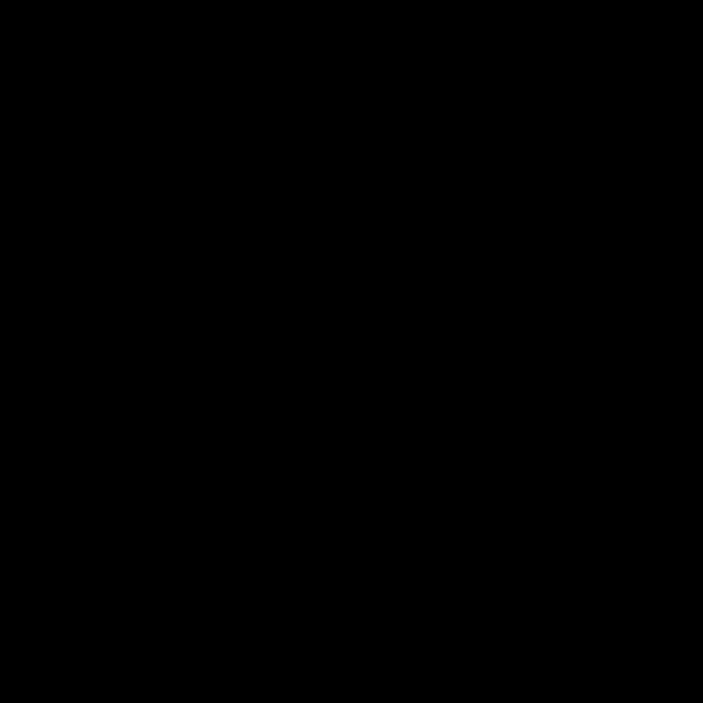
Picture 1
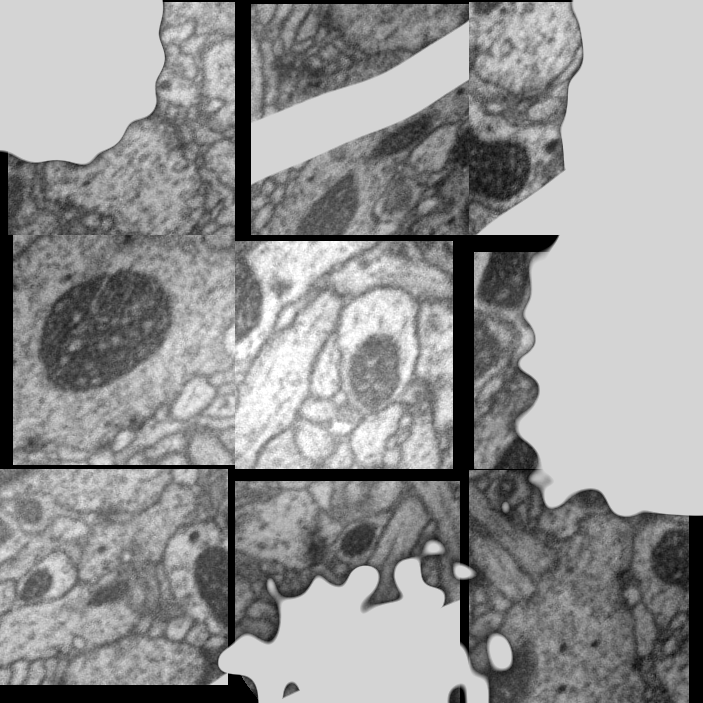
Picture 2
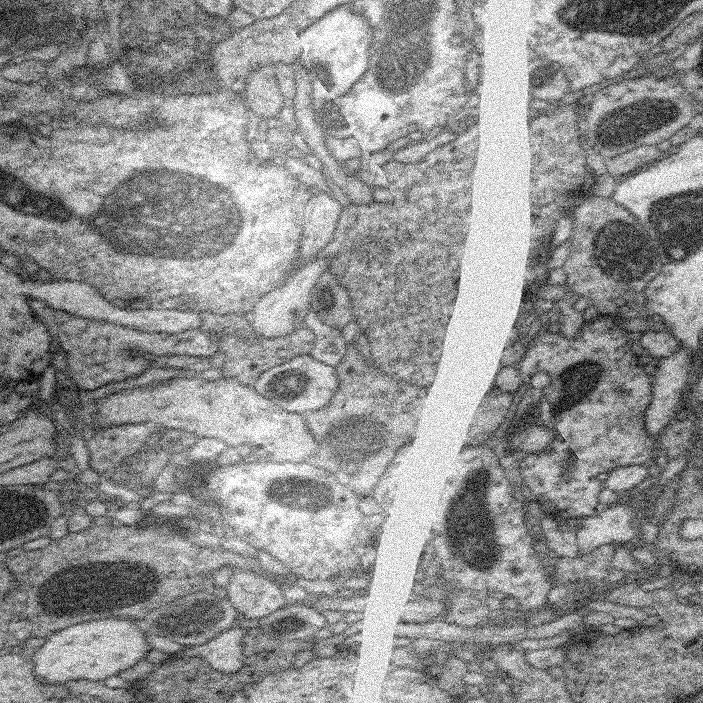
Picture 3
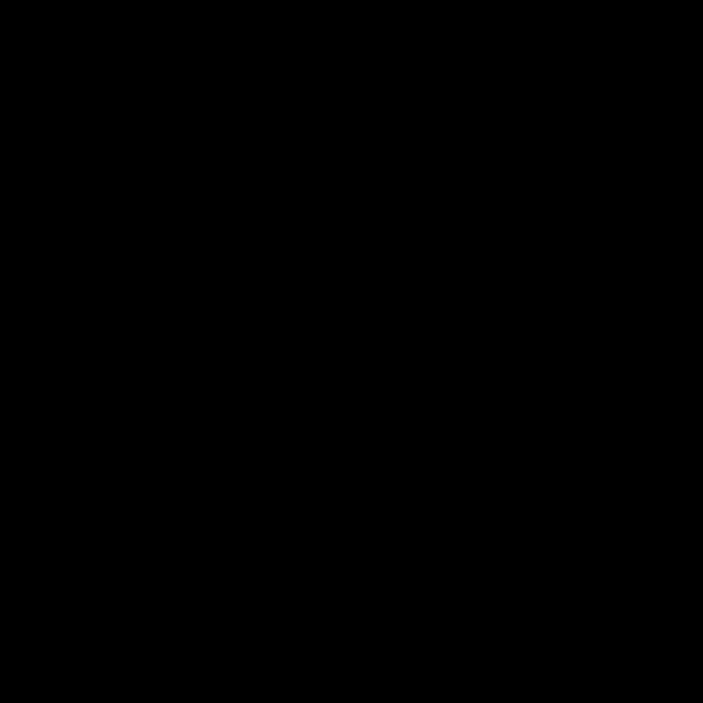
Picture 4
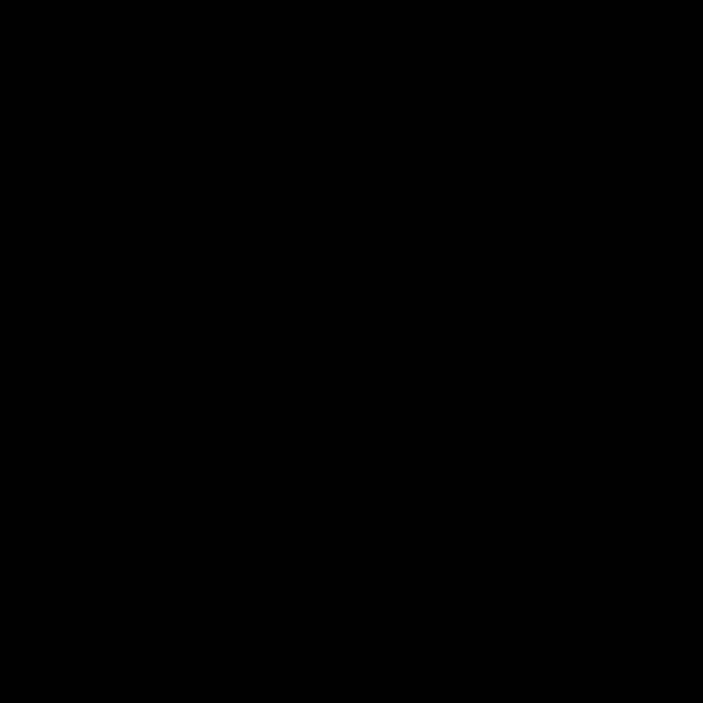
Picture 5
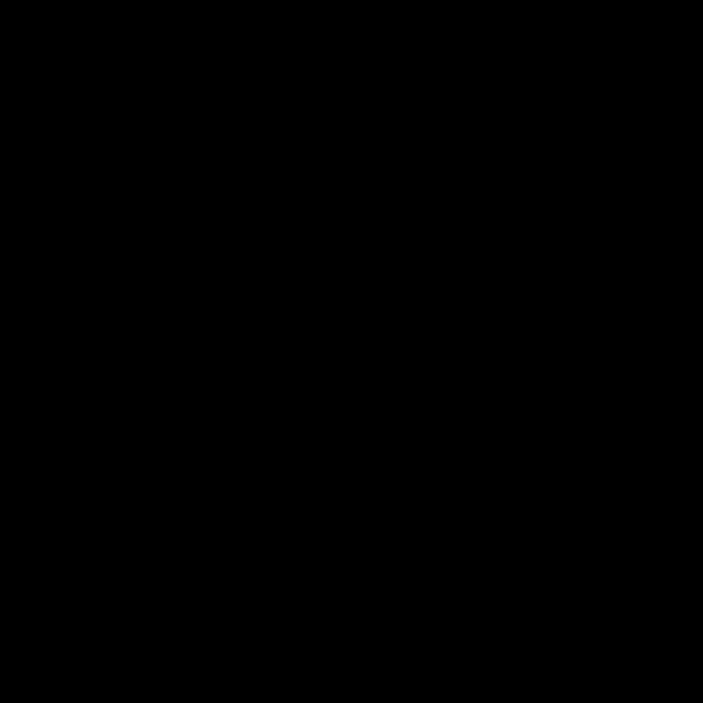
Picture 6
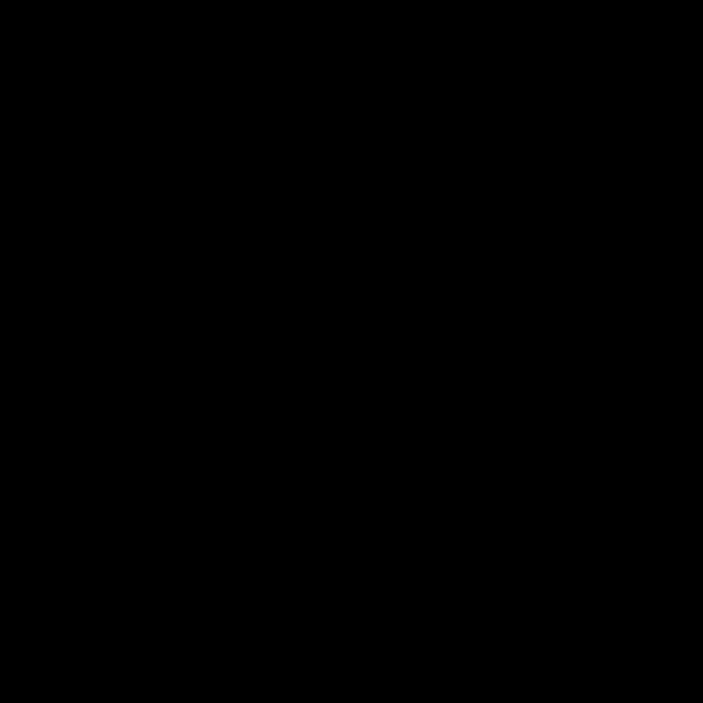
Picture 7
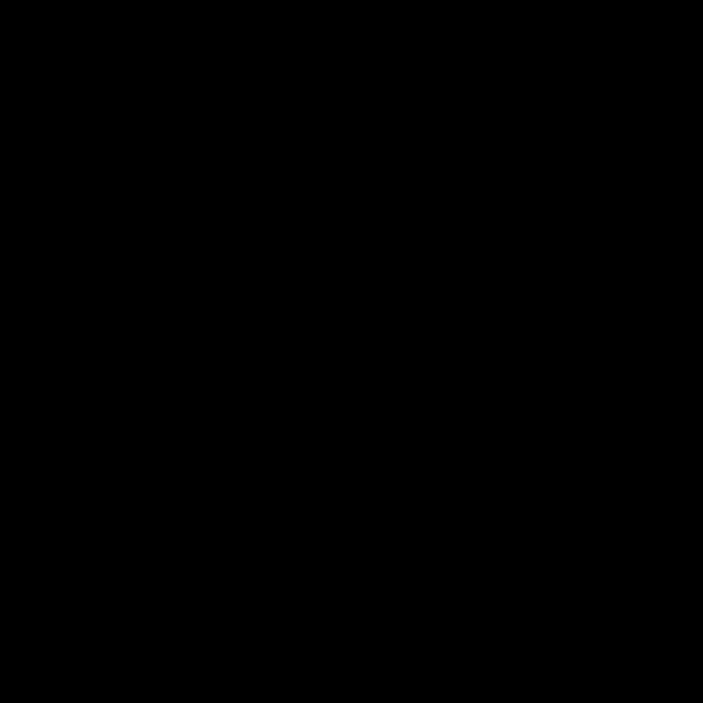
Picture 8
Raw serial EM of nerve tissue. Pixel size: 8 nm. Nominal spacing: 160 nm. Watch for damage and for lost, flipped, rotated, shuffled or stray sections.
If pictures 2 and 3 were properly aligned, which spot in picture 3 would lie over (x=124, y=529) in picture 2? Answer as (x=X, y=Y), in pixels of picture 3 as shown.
(x=385, y=390)

